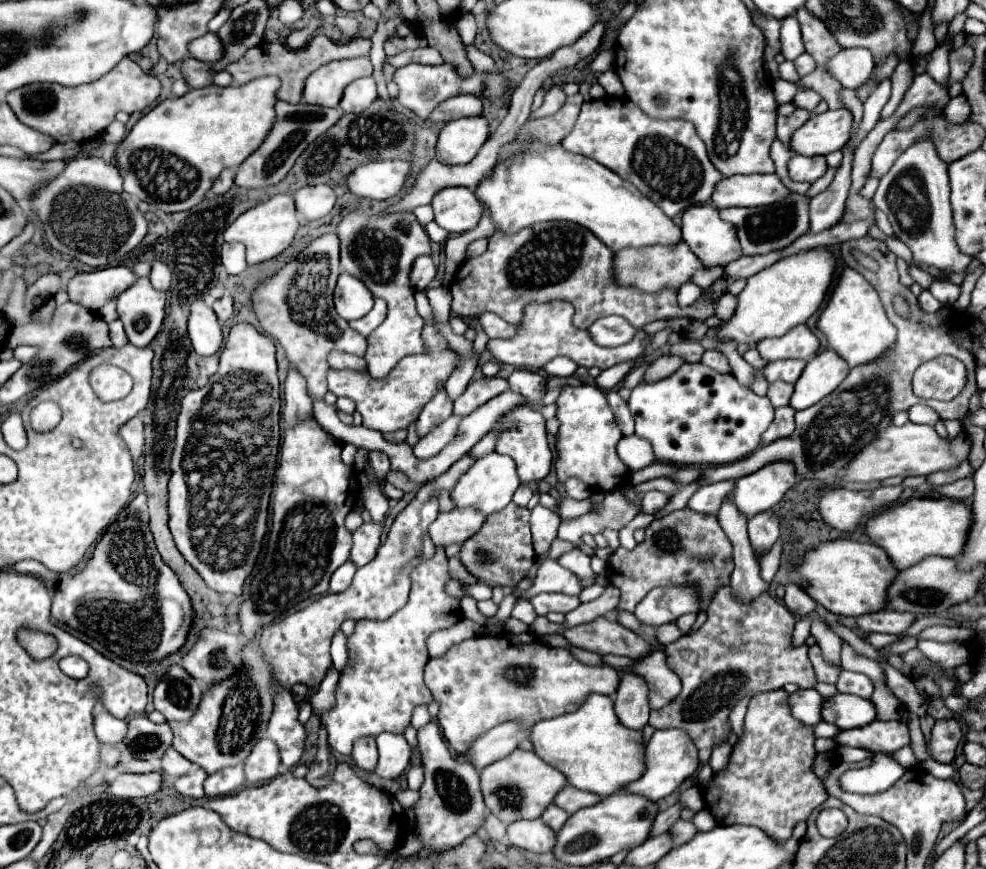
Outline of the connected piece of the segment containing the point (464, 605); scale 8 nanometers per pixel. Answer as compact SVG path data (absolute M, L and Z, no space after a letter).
M465 597L461 600L461 611L465 618L469 618L477 622L481 626L485 626L486 617L479 612L477 608L477 601L472 597Z

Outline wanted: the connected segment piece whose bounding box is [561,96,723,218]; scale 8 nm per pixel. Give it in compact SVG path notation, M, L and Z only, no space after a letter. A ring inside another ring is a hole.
M599 98L599 100L589 100L584 102L579 112L579 118L575 122L573 130L563 138L561 146L569 152L589 156L609 170L617 172L623 180L629 180L635 184L649 200L653 200L669 218L675 214L681 214L685 208L699 204L699 202L709 202L711 192L717 184L717 180L723 178L717 168L707 158L705 144L697 136L693 124L687 120L655 120L647 116L641 108L637 108L629 98Z

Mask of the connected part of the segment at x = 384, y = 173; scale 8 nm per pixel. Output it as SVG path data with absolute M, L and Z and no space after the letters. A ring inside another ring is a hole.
M381 160L357 166L347 178L351 194L371 200L387 200L403 192L411 164L401 160Z

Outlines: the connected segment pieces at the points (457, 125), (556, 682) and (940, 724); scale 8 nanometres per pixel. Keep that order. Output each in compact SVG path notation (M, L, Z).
M485 116L453 120L445 124L439 134L435 158L447 166L469 164L477 156L479 148L485 144L487 136L489 124Z
M501 632L495 636L475 636L471 640L463 640L451 646L443 656L429 658L429 662L425 664L425 686L431 690L433 700L439 704L437 724L447 742L459 754L469 746L469 740L475 740L477 736L481 736L481 732L487 732L497 724L517 720L521 728L531 728L537 720L547 720L565 712L573 712L585 702L585 696L593 692L611 696L619 686L619 678L619 672L607 664L597 668L585 666L569 650L553 648L545 642L541 644L533 632Z
M955 718L937 720L933 726L931 744L929 744L929 752L931 752L933 760L937 760L941 764L951 764L961 738L963 738L963 732Z

